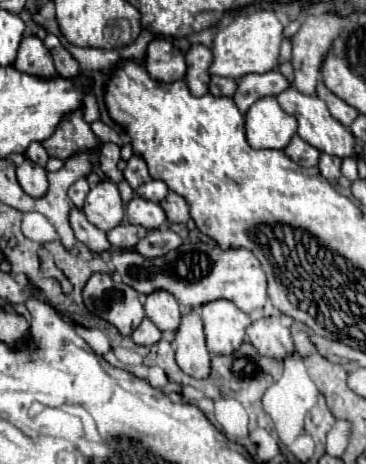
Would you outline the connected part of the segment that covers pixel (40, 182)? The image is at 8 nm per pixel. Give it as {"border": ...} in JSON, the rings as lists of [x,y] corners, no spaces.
{"border":[[[24,161],[18,169],[16,169],[16,175],[18,175],[18,183],[20,187],[34,199],[40,199],[46,195],[48,191],[48,179],[46,179],[46,169],[42,165],[36,165],[32,161]]]}

